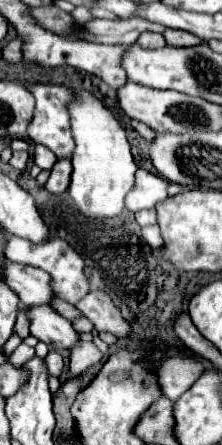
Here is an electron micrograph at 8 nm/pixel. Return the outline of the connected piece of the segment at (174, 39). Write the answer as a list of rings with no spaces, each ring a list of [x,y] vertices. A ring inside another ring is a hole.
[[[168,28],[168,30],[164,30],[162,36],[166,38],[166,42],[168,42],[170,46],[190,46],[190,44],[200,44],[200,38],[192,36],[190,32],[184,32],[184,30],[172,30],[172,28]]]

